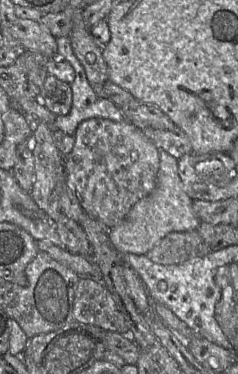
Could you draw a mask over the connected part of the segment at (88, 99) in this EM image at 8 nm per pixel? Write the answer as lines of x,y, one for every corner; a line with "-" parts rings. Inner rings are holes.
68,36
56,38
57,56
66,60
75,72
74,81
70,84
72,107
67,115
56,116
54,129
74,136
79,124
90,118
103,118
114,122
125,121
121,110
110,100
97,97
90,86
85,71
75,57

